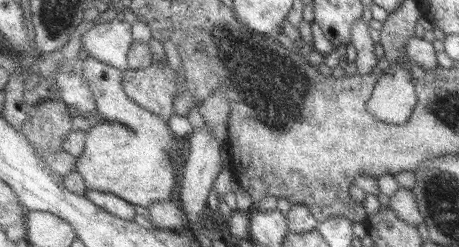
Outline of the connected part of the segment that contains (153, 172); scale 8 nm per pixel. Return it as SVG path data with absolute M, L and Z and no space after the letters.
M102 120L87 131L85 148L77 157L75 170L84 178L87 189L115 194L134 206L148 209L157 202L176 198L180 168L127 125Z

